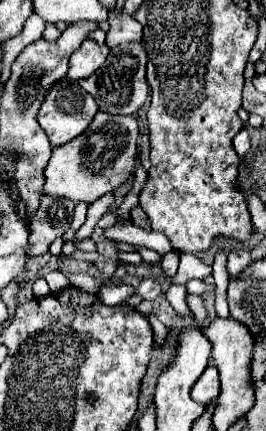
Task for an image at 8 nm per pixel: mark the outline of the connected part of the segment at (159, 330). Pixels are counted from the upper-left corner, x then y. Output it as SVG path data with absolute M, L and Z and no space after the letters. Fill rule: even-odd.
M151 315L148 320L154 331L154 340L156 340L158 344L166 342L166 336L168 336L168 330L166 330L166 326L164 326L164 324L162 324L162 322L160 322L154 315Z

